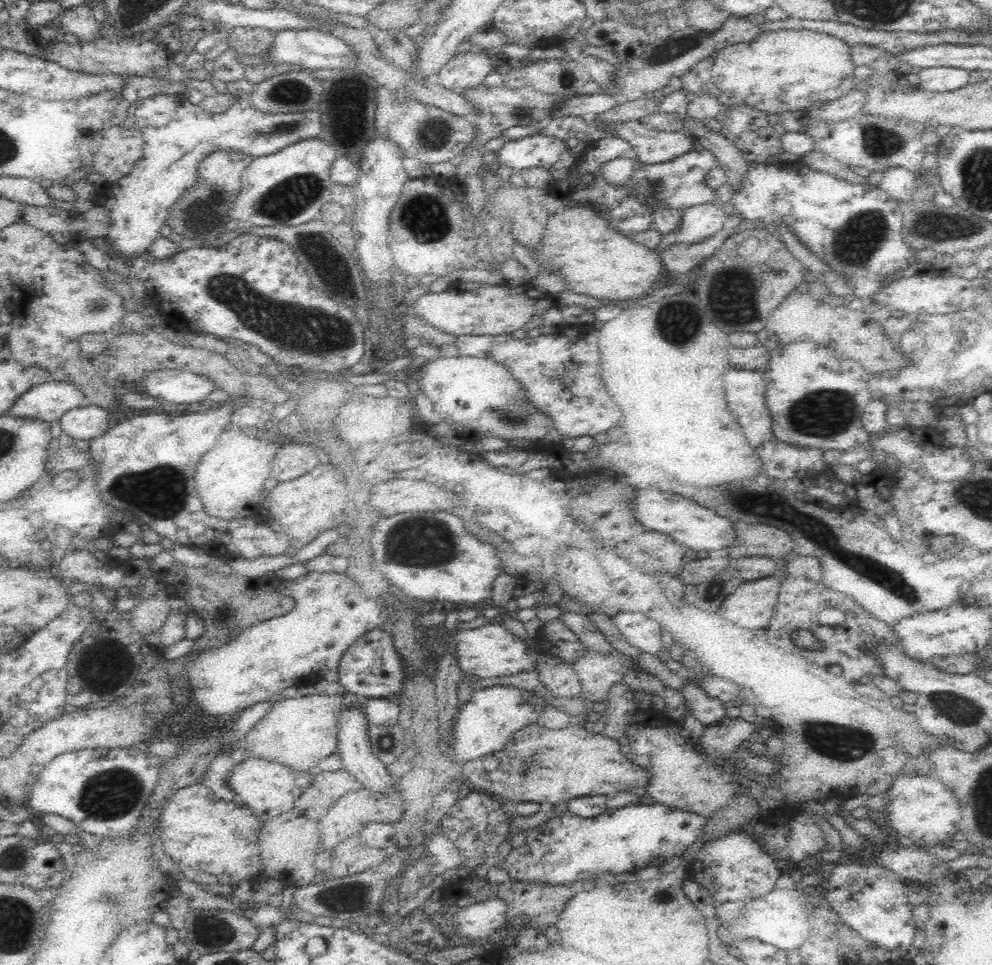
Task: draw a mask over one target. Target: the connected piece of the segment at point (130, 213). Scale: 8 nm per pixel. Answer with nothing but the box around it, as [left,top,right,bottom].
[100,94,322,257]

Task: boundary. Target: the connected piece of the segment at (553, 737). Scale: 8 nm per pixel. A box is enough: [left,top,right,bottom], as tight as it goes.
[462,723,650,806]

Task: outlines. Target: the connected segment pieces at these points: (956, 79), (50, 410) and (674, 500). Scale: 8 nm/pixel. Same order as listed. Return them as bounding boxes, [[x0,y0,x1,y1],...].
[[914,68,971,93],[6,378,84,421],[634,490,738,555]]

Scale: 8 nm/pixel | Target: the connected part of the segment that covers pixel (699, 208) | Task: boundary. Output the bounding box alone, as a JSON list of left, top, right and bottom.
[656,203,728,251]

